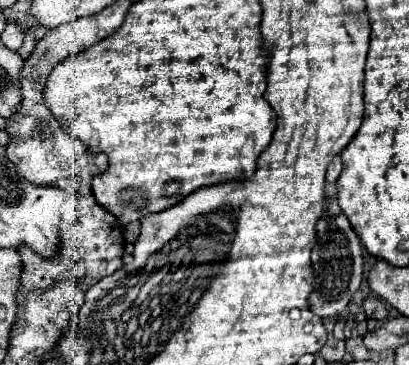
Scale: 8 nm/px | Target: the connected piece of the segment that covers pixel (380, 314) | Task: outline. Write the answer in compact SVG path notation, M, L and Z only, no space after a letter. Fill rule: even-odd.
M367 297L363 301L363 313L367 315L367 319L371 317L371 319L377 319L377 321L387 319L387 315L389 315L385 303L381 299L377 299L377 297Z

